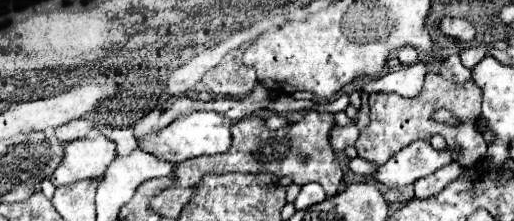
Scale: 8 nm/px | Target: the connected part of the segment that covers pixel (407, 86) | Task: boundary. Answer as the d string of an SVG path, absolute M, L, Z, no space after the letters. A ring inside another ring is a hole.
M417 62L417 64L405 66L405 68L393 70L389 74L381 76L379 80L367 82L361 92L367 92L367 94L371 94L371 92L393 92L393 94L399 94L405 98L413 98L421 92L425 74L427 74L427 66L423 62Z

